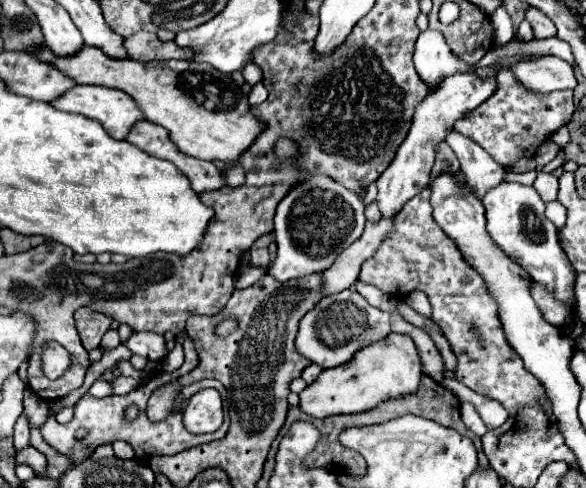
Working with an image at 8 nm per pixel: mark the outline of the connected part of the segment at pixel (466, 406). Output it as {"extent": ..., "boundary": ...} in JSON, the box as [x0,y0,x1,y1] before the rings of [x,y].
{"extent":[460,403,488,437],"boundary":[[[462,403],[460,413],[462,413],[462,421],[464,421],[464,425],[466,425],[470,431],[474,431],[478,437],[482,437],[482,435],[488,431],[486,425],[484,425],[484,421],[480,419],[480,415],[478,415],[478,411],[474,409],[472,403]]]}

